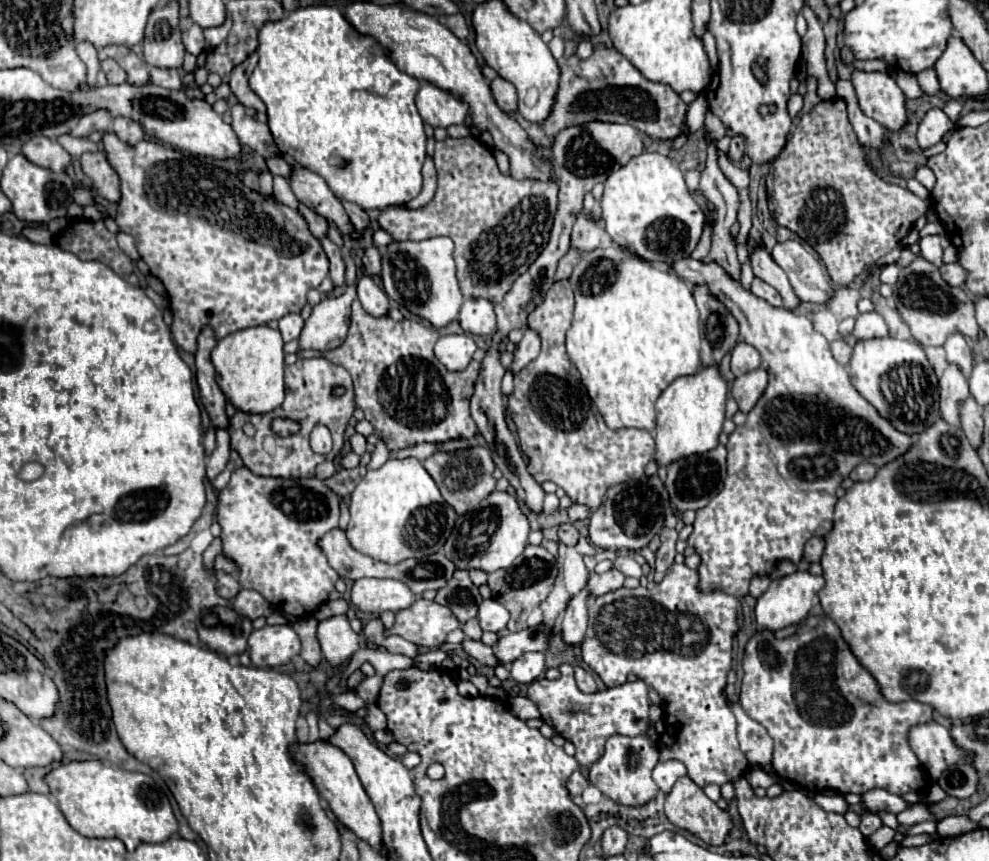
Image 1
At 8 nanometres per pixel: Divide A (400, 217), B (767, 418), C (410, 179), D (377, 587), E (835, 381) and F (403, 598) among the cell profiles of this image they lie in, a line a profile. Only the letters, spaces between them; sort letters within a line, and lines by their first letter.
A
B E
C
D F

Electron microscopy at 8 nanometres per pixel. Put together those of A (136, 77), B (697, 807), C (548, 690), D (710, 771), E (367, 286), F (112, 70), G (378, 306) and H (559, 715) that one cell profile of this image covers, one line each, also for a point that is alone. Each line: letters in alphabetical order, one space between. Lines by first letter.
A
B
C H
D
E G
F

